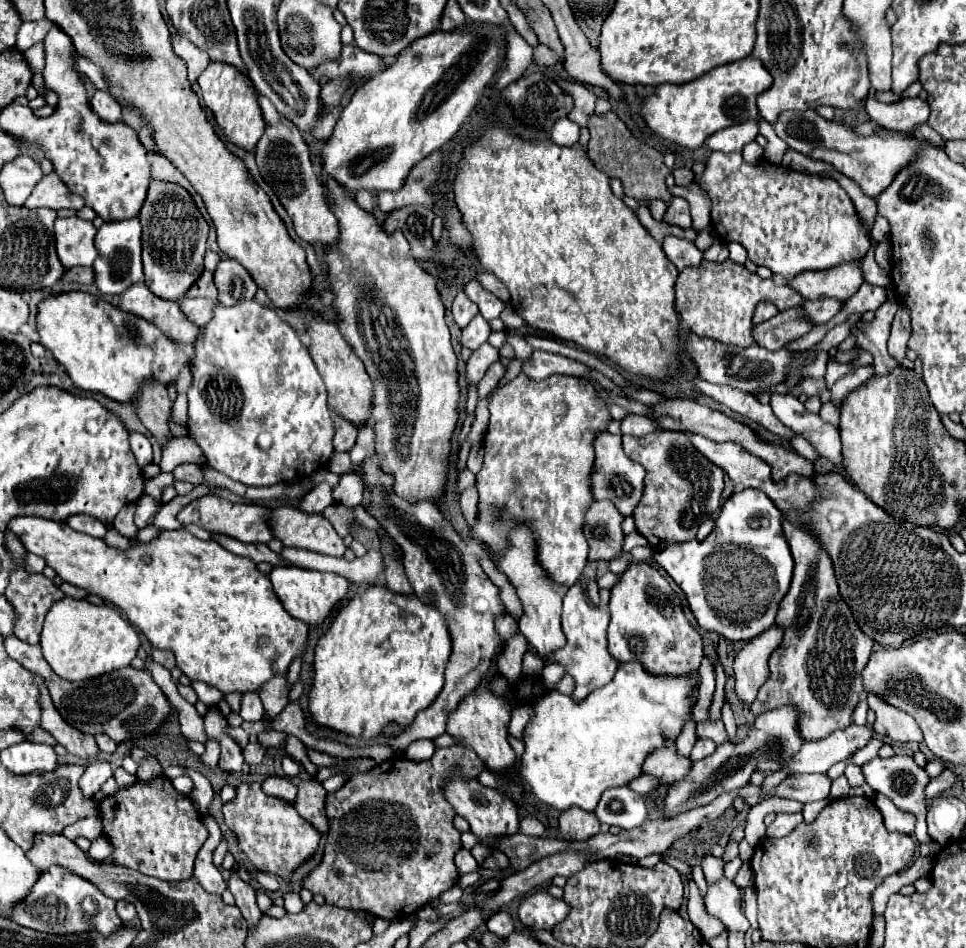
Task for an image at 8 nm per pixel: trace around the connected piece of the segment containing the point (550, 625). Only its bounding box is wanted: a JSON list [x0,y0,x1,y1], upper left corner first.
[495,527,567,663]

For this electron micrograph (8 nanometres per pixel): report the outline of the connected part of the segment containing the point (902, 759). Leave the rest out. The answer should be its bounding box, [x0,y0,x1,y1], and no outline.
[863,755,929,843]

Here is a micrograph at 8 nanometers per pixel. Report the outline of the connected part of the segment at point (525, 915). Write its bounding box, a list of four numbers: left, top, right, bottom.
[519,891,571,931]

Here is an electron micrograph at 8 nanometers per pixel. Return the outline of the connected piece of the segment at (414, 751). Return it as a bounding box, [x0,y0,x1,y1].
[405,739,435,761]

